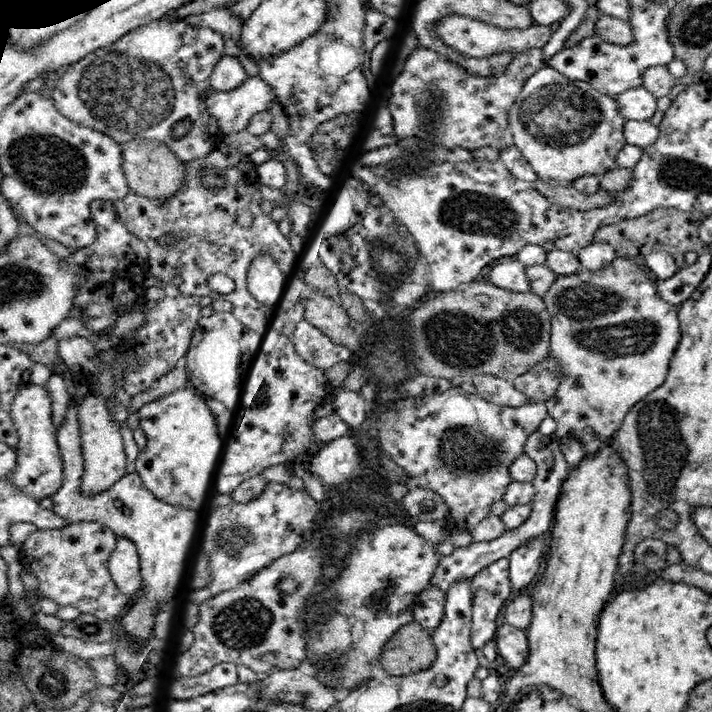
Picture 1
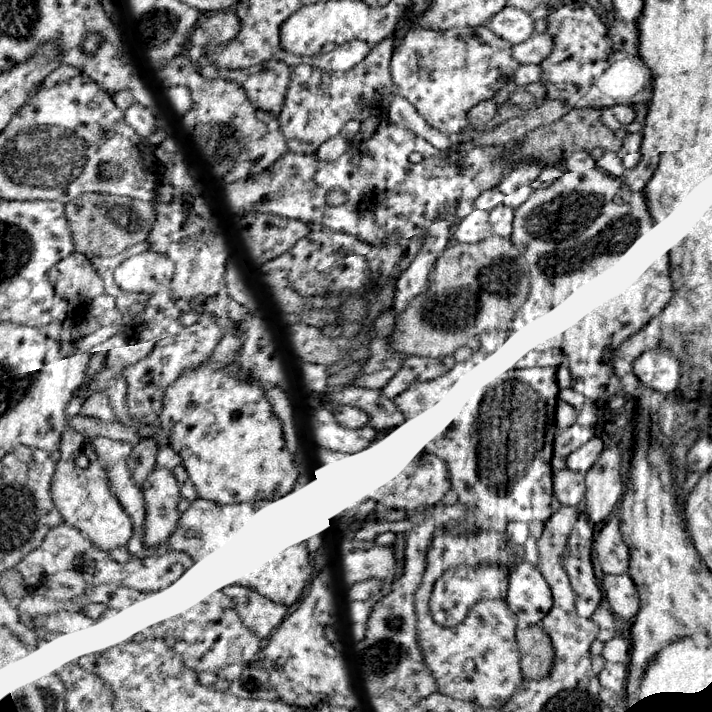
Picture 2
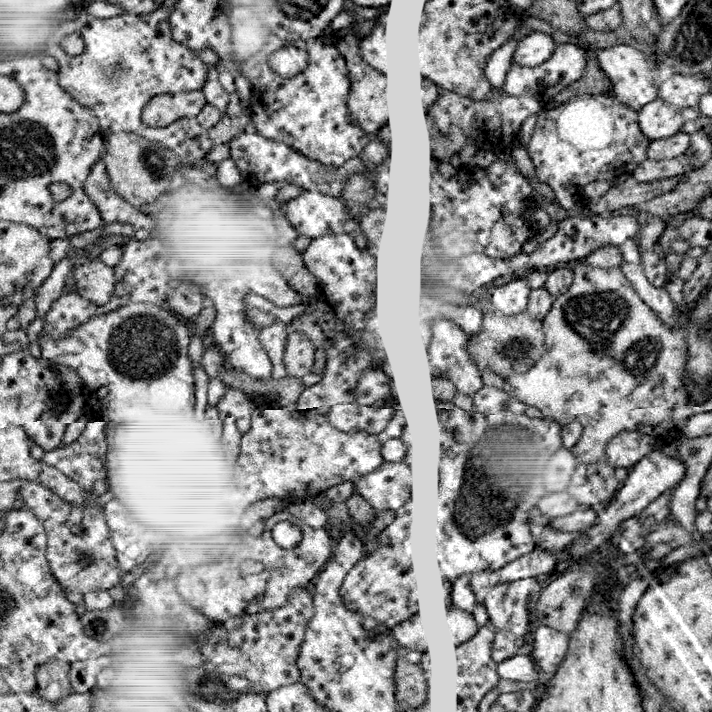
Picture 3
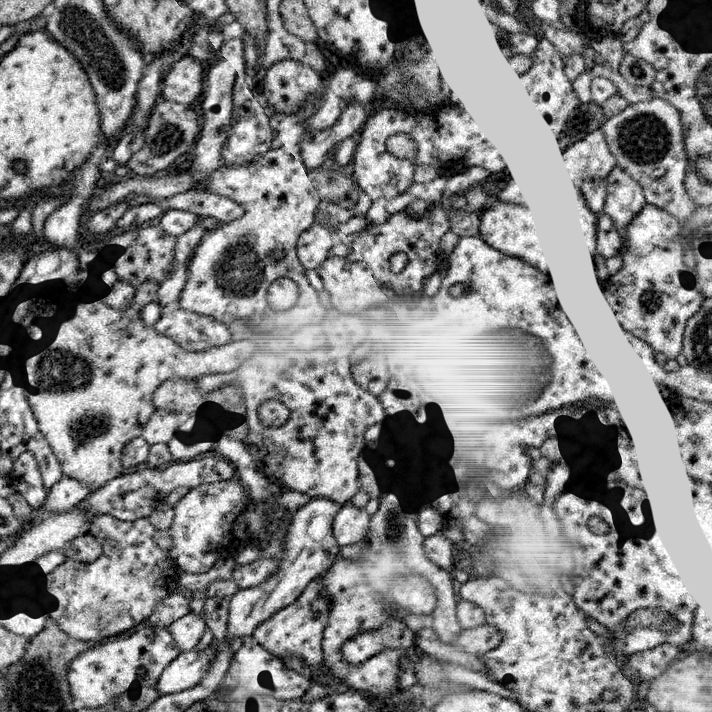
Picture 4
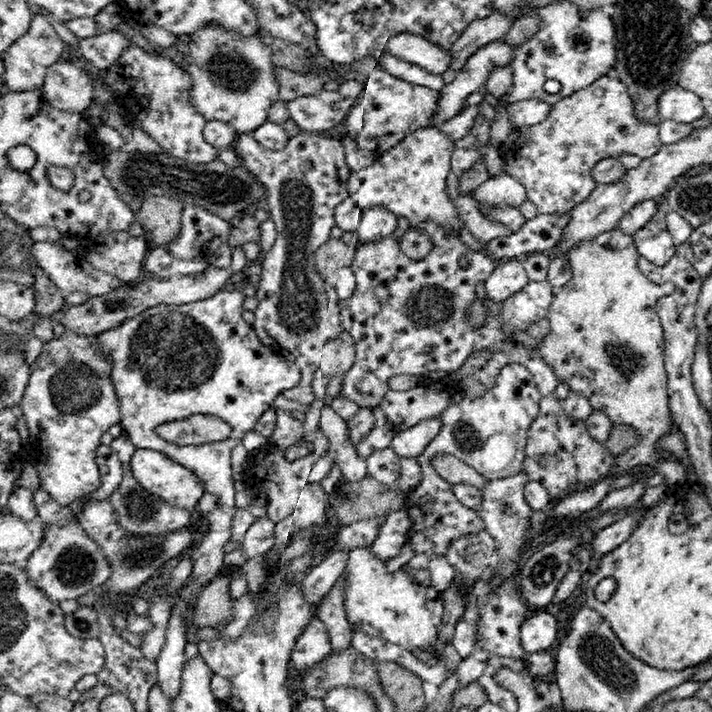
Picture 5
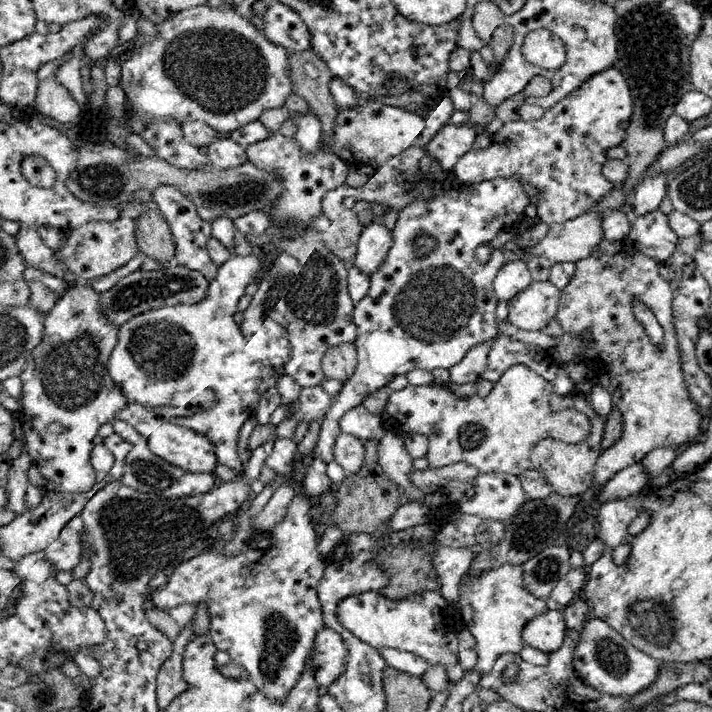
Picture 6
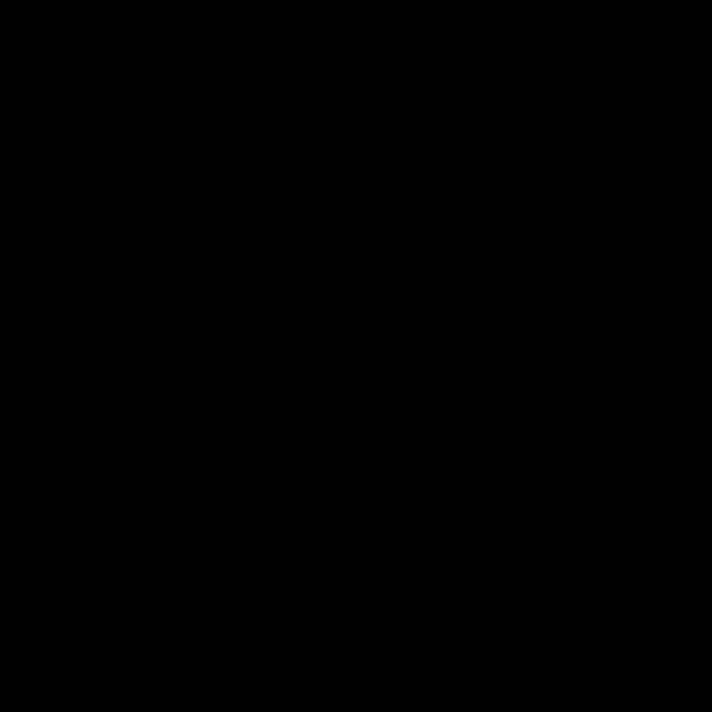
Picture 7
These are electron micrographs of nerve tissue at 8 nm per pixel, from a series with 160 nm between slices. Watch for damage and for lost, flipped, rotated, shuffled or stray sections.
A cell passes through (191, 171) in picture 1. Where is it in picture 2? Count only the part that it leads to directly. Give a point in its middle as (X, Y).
(200, 264)

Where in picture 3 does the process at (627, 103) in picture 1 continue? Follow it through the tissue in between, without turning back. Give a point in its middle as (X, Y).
(659, 120)

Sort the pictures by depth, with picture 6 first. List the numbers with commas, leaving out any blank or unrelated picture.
6, 5, 4, 3, 2, 1

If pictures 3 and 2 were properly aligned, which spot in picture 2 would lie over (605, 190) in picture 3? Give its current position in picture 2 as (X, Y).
(499, 105)

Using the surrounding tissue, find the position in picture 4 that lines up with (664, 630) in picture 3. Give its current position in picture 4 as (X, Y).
(71, 101)

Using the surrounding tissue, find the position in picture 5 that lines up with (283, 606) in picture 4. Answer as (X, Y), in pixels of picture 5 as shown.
(414, 117)

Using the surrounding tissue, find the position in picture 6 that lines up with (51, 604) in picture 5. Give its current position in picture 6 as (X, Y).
(64, 580)

